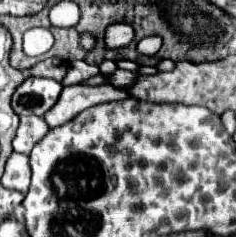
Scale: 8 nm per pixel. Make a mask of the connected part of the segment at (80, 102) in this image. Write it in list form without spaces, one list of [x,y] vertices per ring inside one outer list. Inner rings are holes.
[[[72,85],[72,87],[64,87],[60,101],[56,105],[56,109],[52,109],[52,113],[48,113],[46,123],[50,127],[60,127],[68,121],[72,121],[78,113],[82,113],[88,107],[106,103],[106,101],[116,101],[116,99],[126,99],[128,95],[124,93],[124,89],[118,89],[114,85],[98,85],[98,87],[90,87],[90,85]]]

